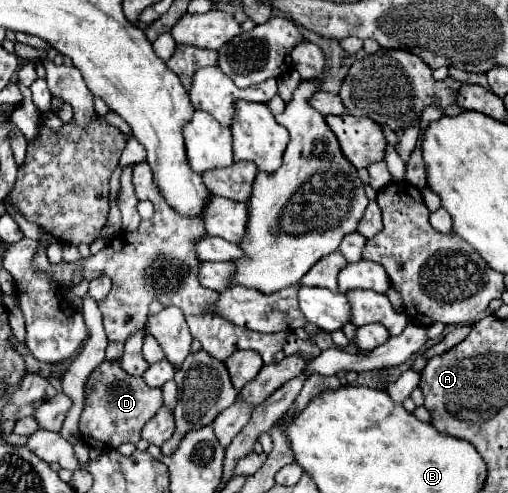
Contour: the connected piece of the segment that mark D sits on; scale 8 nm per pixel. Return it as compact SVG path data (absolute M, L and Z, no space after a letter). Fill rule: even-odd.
M103 361L85 381L85 407L79 419L81 441L87 447L115 449L121 443L133 443L141 439L143 425L161 409L161 389L149 387L143 377L133 377L121 369L119 361Z

